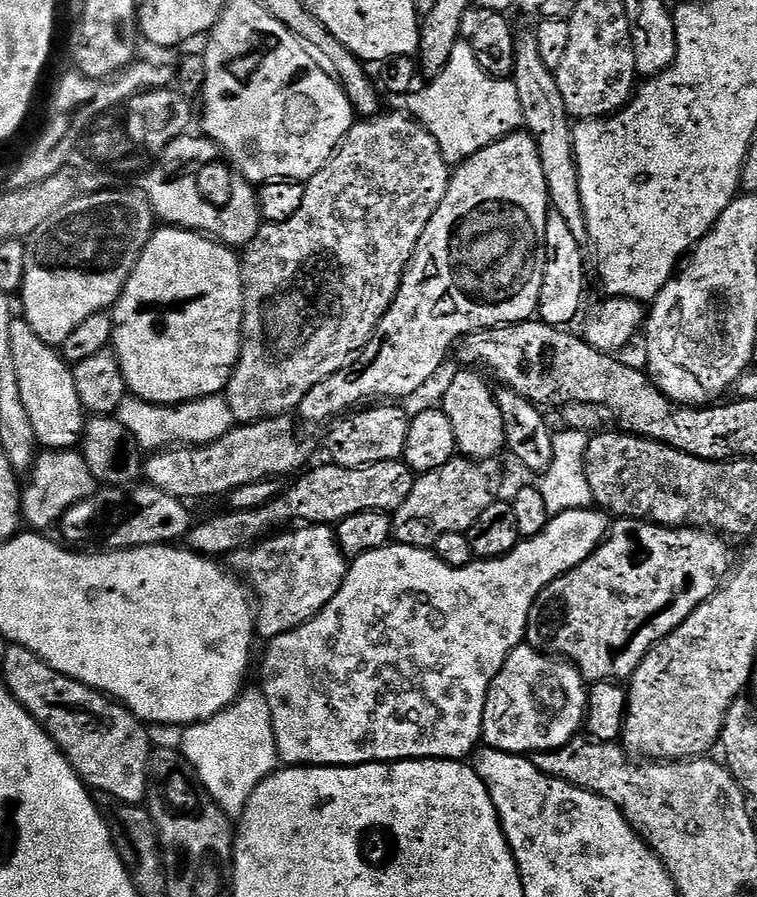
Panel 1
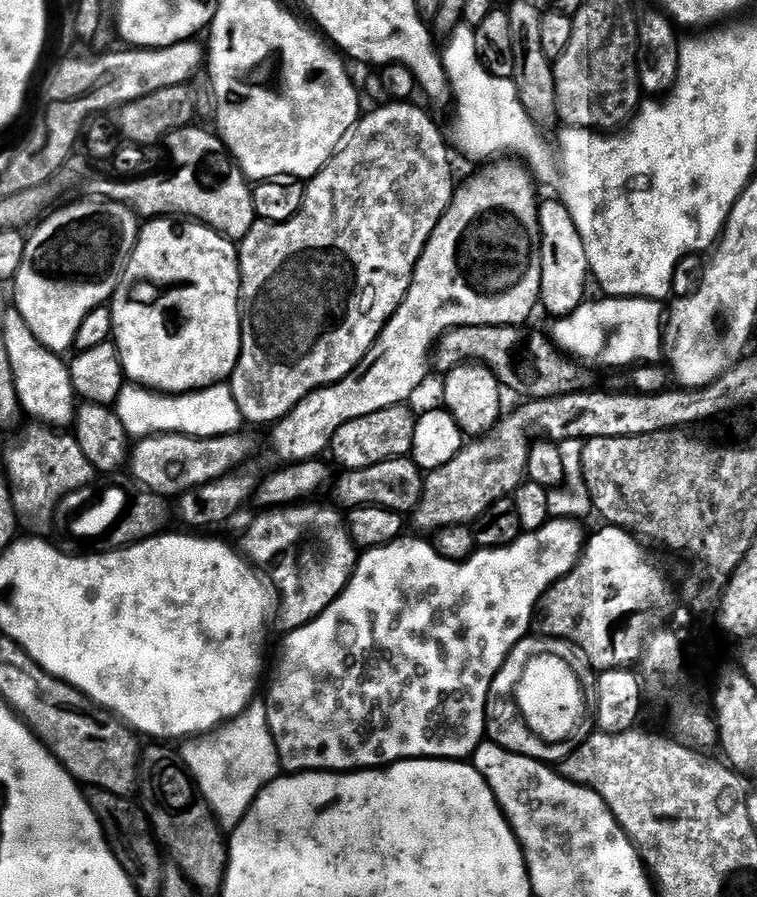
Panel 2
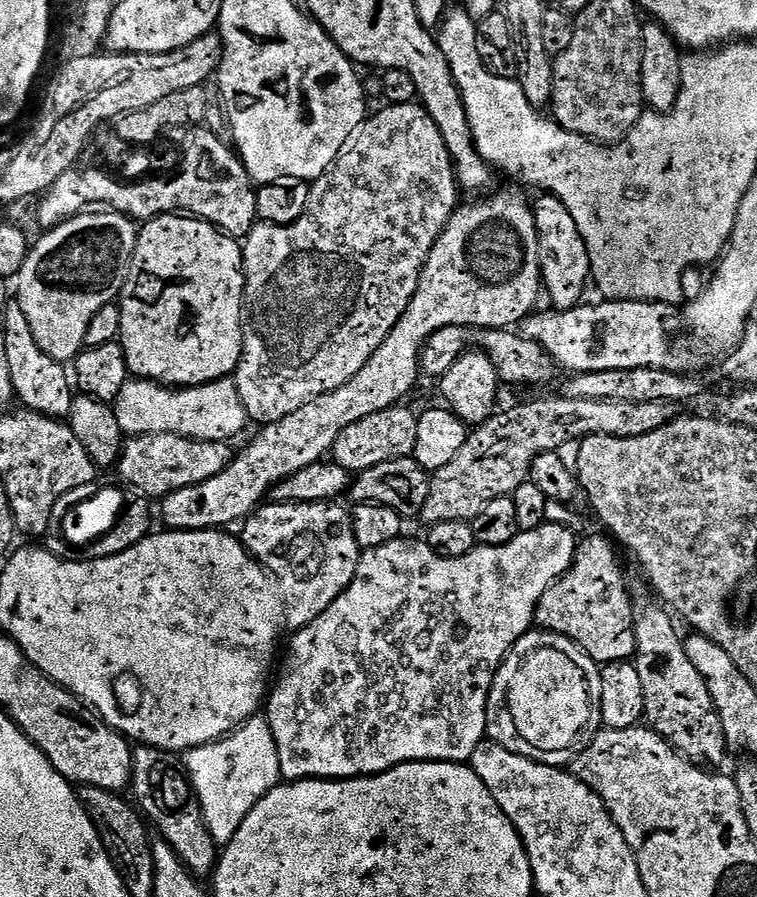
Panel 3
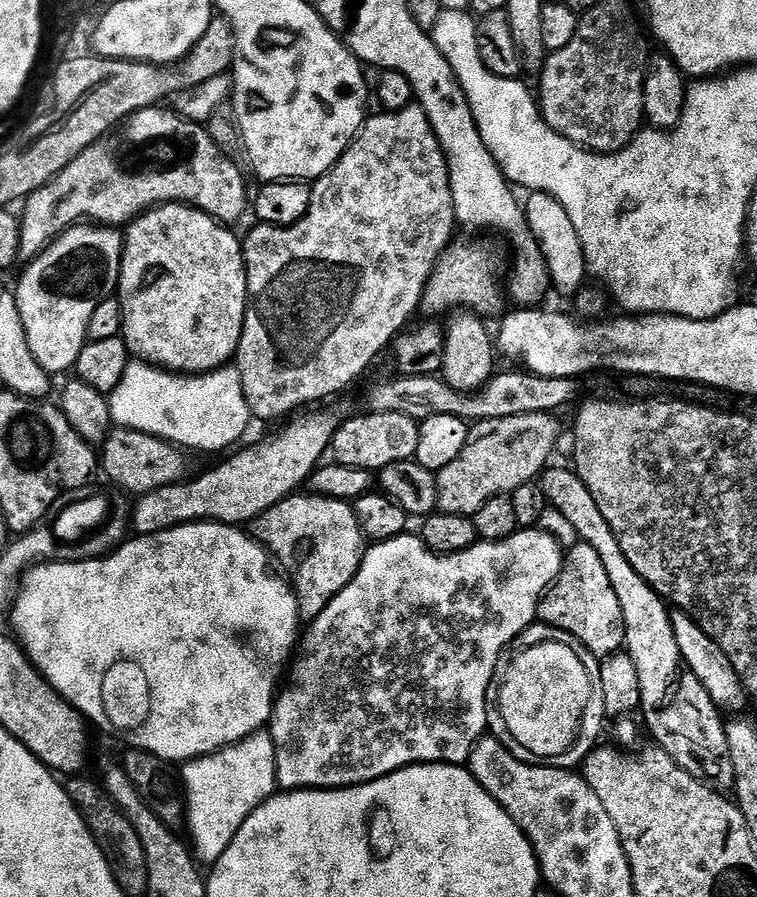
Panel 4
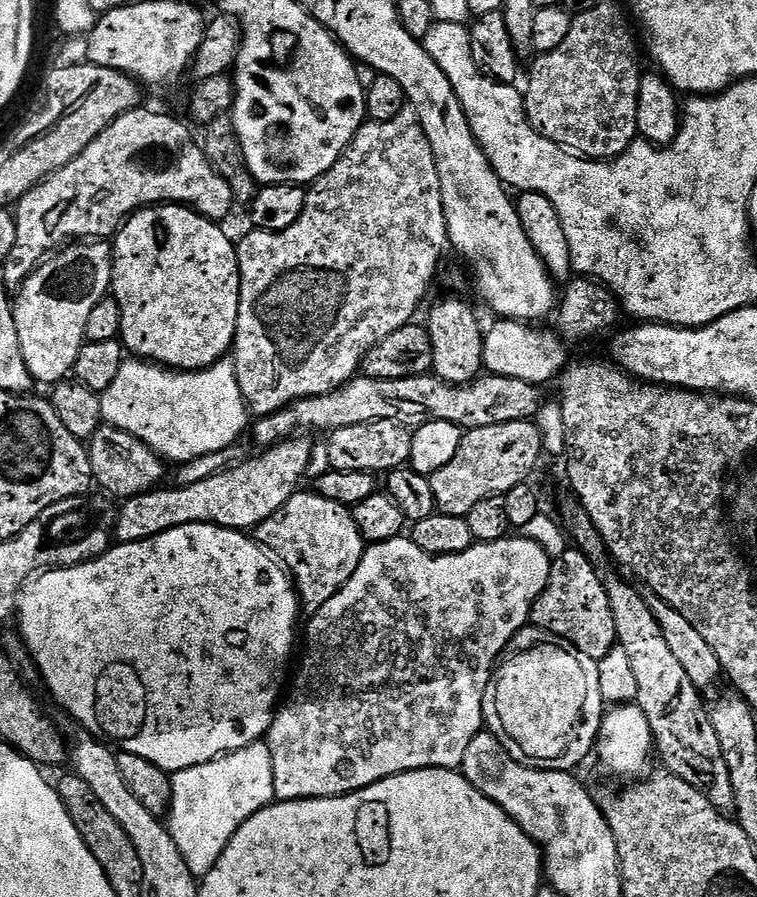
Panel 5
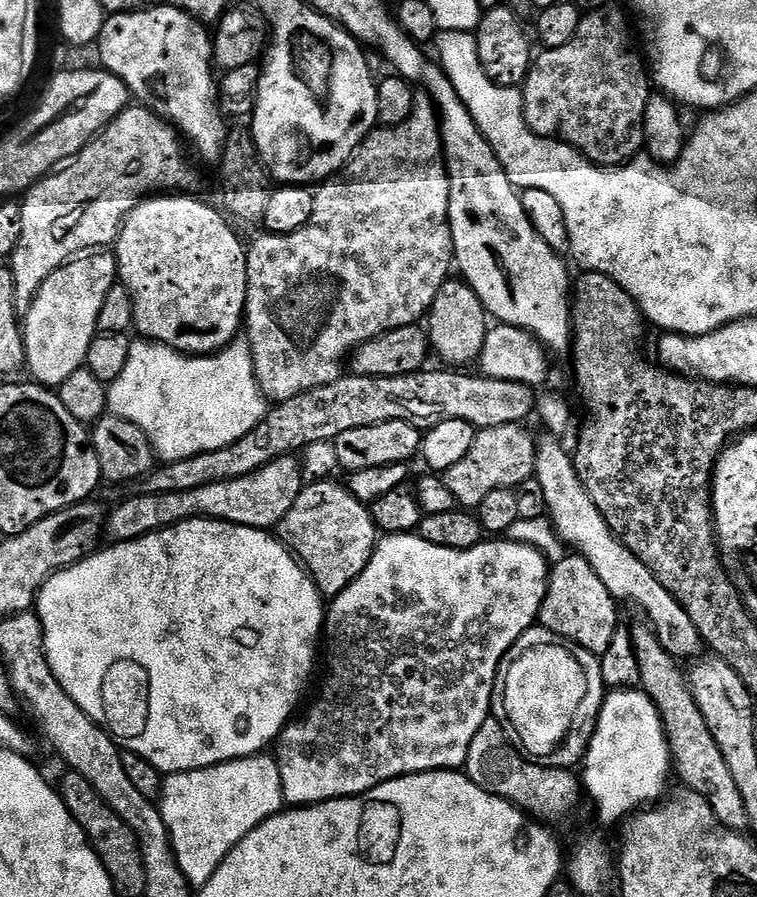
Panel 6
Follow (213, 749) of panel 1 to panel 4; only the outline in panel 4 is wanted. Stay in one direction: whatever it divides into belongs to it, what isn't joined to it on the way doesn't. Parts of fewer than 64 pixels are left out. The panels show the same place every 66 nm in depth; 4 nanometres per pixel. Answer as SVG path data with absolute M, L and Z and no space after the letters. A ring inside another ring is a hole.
M268 730L255 732L245 740L232 744L229 748L222 748L219 752L212 752L208 756L200 756L197 760L187 761L182 768L182 788L186 793L186 825L192 830L191 843L194 852L201 861L205 860L208 866L215 864L218 858L234 842L242 822L258 810L271 796L277 795L276 783L276 747L272 741L272 733Z

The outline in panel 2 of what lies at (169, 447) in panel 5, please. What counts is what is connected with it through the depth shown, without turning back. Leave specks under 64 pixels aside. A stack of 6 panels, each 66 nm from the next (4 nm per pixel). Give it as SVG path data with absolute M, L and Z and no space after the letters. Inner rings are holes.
M227 383L183 394L161 394L139 386L126 386L116 399L114 411L132 438L161 434L230 436L239 433L240 424L245 423L244 416L238 410L238 402L234 402L234 394Z

